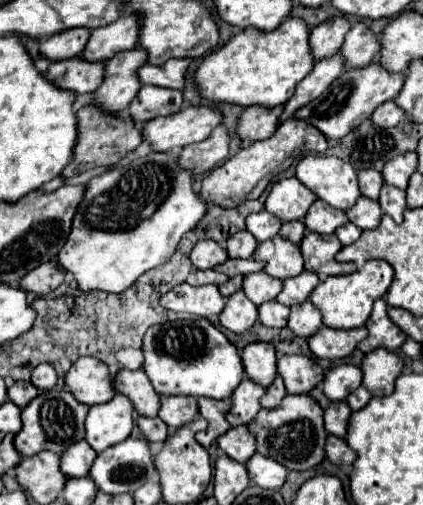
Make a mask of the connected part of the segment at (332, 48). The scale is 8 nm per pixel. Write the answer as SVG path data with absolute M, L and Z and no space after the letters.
M336 16L336 18L330 18L322 24L318 24L316 28L312 28L310 46L312 46L314 58L322 60L322 58L338 52L342 48L342 40L344 40L346 32L350 30L350 26L352 24L348 18Z

